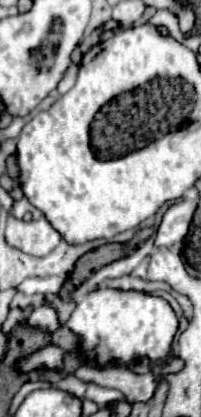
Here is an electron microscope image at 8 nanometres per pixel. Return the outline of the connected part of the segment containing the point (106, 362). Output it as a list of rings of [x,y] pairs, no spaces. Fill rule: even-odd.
[[[98,288],[76,304],[68,328],[78,336],[78,354],[88,366],[132,366],[134,362],[150,360],[154,368],[172,354],[178,316],[160,296],[138,290]]]

